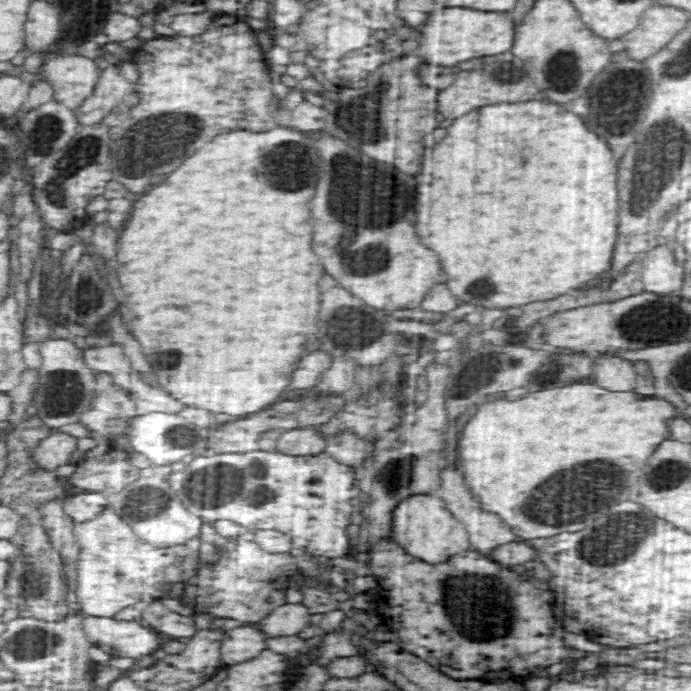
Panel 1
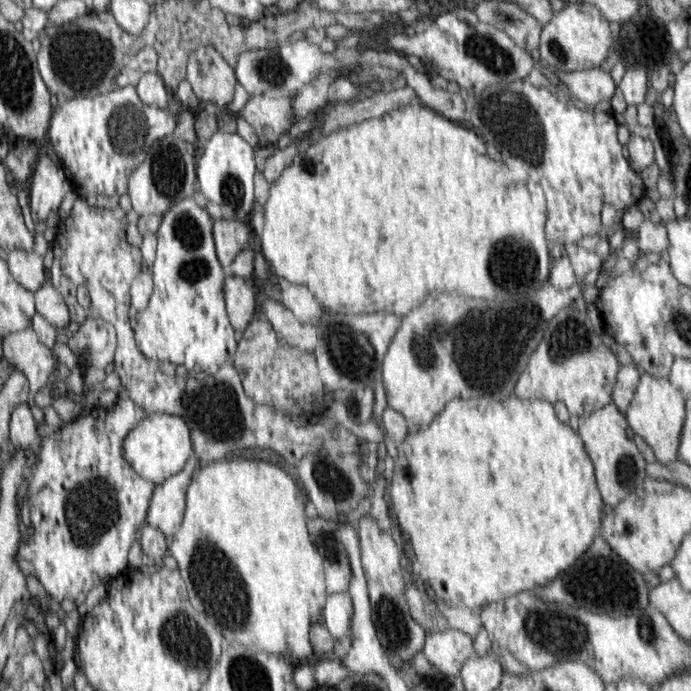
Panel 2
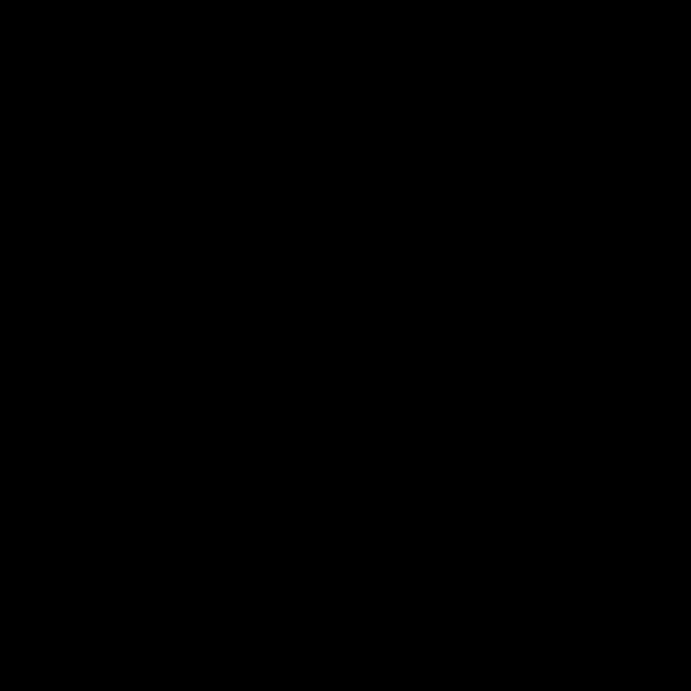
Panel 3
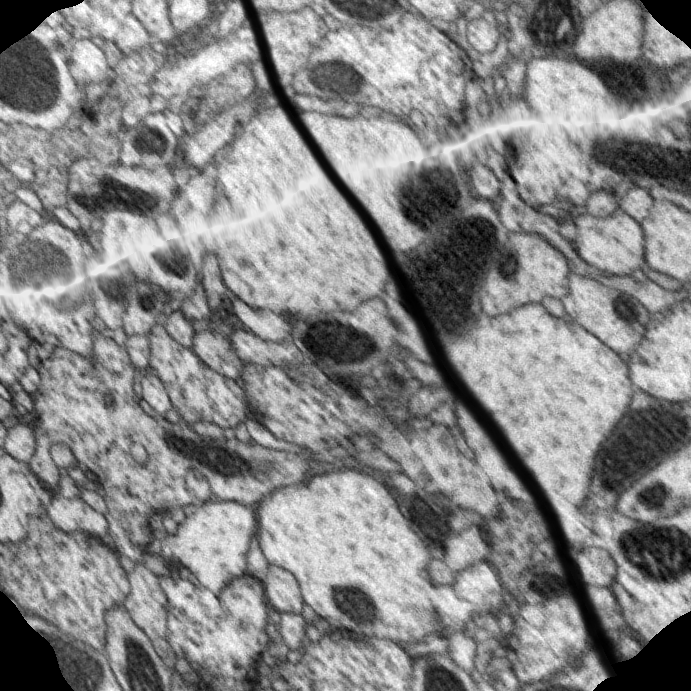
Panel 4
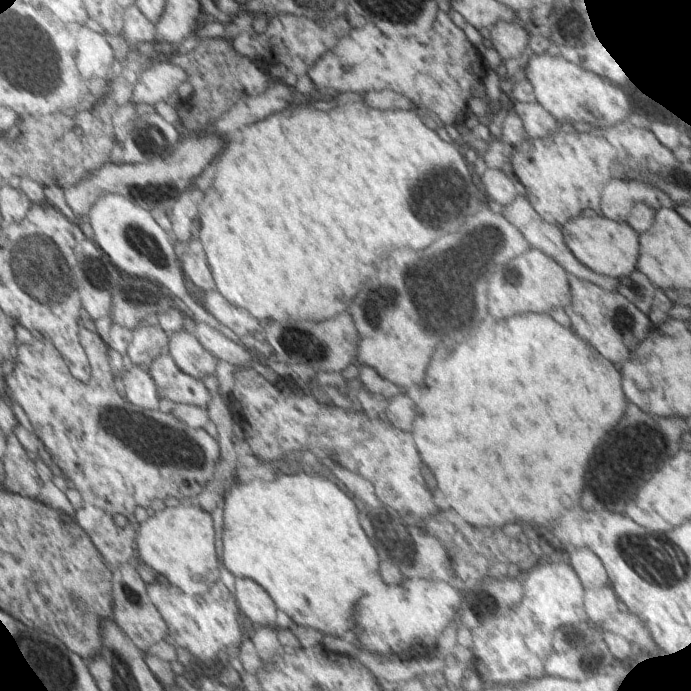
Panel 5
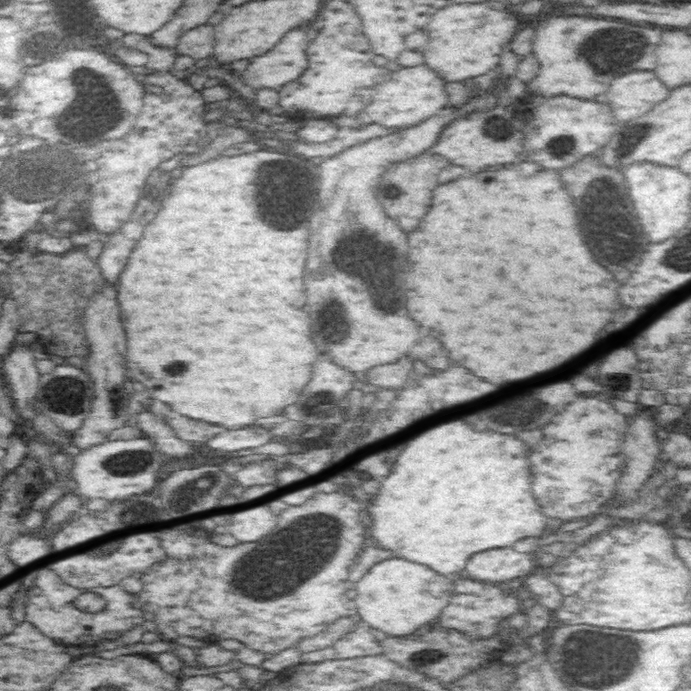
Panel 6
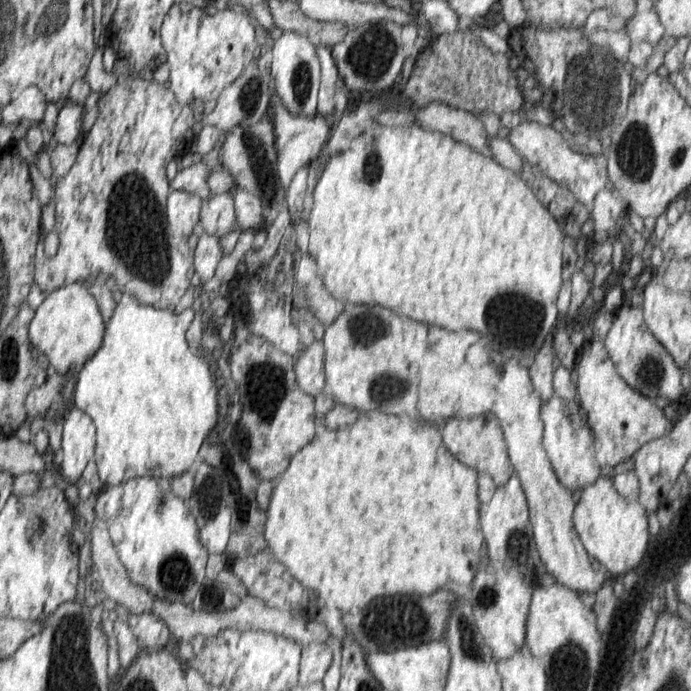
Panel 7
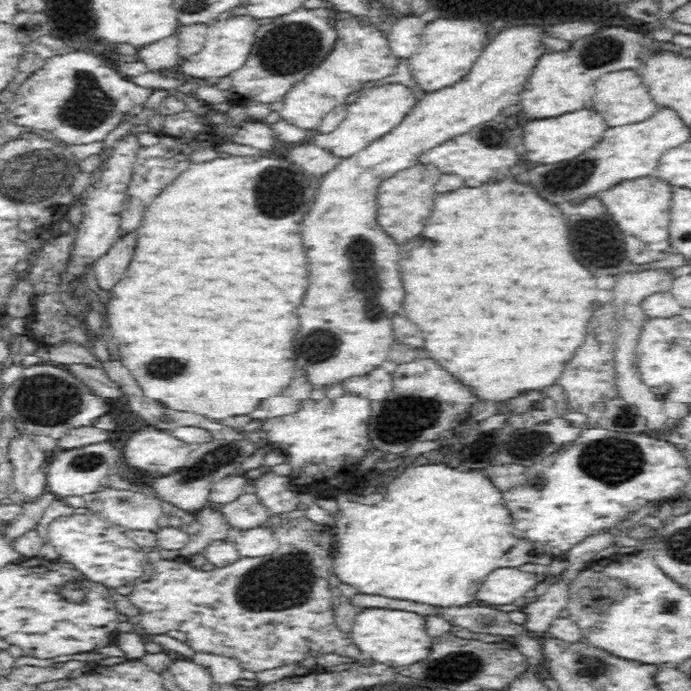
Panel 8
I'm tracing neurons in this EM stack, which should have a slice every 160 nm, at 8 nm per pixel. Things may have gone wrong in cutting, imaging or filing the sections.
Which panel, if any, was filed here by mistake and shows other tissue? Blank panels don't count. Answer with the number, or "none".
none

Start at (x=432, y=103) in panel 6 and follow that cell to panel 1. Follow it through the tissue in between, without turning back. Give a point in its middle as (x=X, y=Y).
(x=452, y=36)

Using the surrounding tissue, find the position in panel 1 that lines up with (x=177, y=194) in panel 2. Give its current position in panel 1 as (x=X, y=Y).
(x=175, y=495)

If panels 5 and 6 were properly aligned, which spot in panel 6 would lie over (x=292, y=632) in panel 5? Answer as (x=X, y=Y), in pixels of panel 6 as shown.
(x=539, y=546)

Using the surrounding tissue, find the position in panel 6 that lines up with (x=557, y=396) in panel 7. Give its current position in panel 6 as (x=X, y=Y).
(x=344, y=134)

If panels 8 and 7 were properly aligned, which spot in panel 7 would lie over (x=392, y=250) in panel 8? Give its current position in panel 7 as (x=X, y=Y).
(x=426, y=415)

